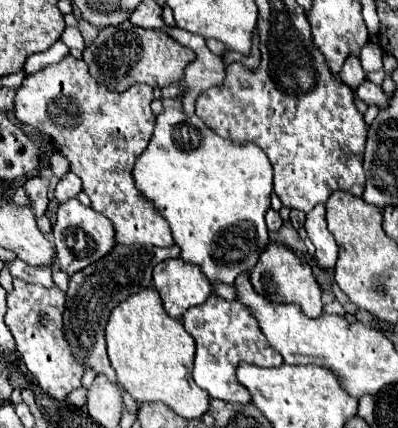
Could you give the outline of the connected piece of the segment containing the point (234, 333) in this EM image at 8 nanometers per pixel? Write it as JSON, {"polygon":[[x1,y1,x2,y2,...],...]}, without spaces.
{"polygon":[[210,296,204,304,192,306,184,316,182,324,186,332,196,340,196,360,192,378,194,382,210,394,210,398,218,398,232,404,248,404,250,396,246,388,242,388,236,380,238,362,250,362,258,366,280,366,282,356,274,352,268,344,256,316,248,306,236,300,224,300,220,296]]}

